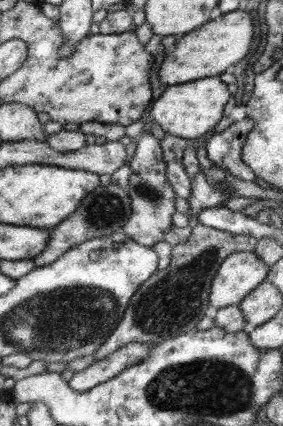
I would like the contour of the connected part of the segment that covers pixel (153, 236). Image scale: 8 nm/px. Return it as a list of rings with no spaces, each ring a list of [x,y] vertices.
[[[152,133],[142,135],[136,139],[136,149],[130,161],[132,175],[129,178],[129,192],[132,200],[132,217],[122,226],[120,230],[126,233],[130,240],[146,247],[156,246],[158,242],[164,242],[164,235],[172,227],[172,215],[176,211],[176,194],[173,184],[168,180],[168,164],[165,162],[158,140]]]

